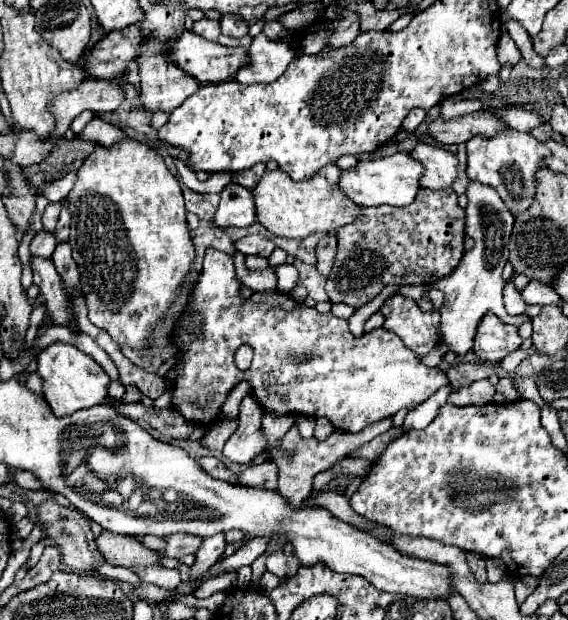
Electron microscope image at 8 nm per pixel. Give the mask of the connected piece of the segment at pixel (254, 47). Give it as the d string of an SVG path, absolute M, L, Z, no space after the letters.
M258 33L252 39L252 45L248 49L252 65L246 65L240 69L236 75L236 81L242 85L252 85L252 83L272 83L276 81L288 67L288 63L294 59L294 51L286 43L270 41L264 33Z

